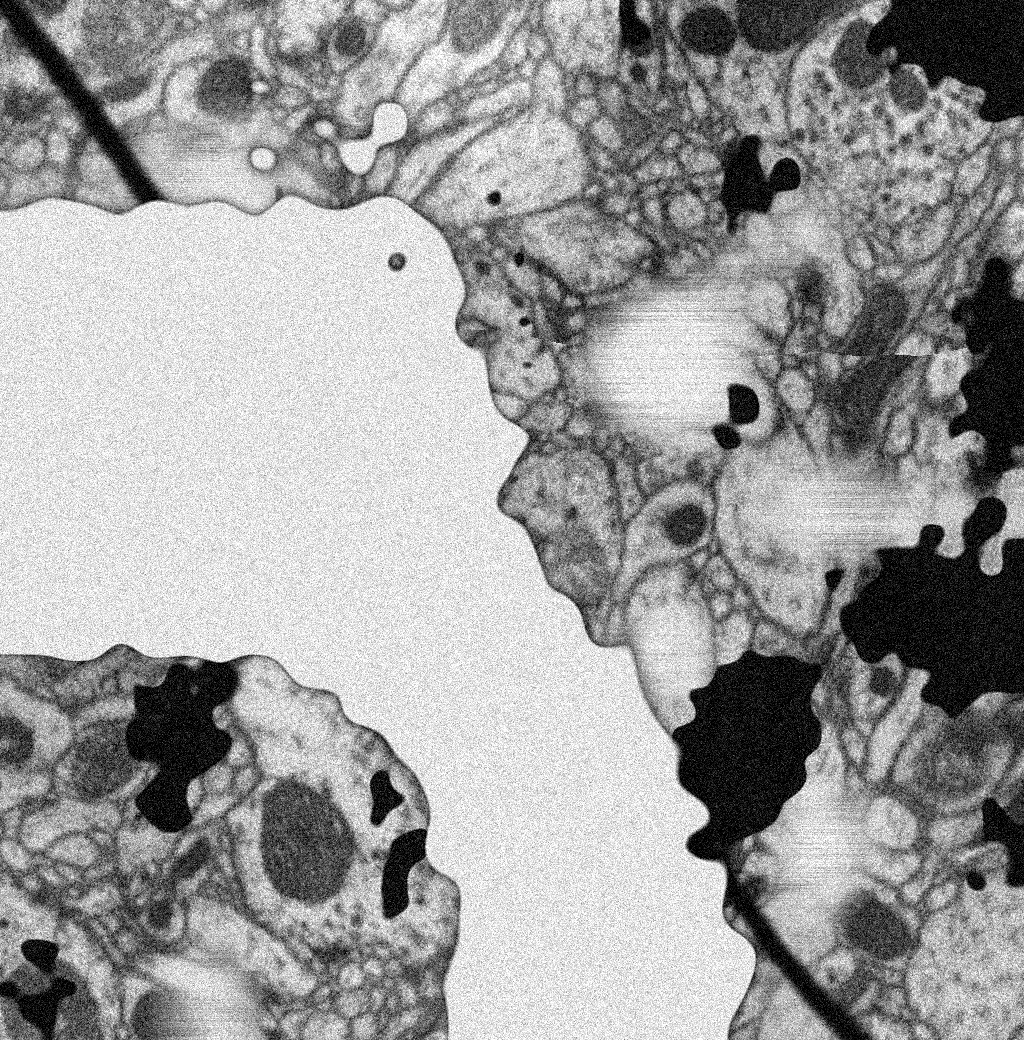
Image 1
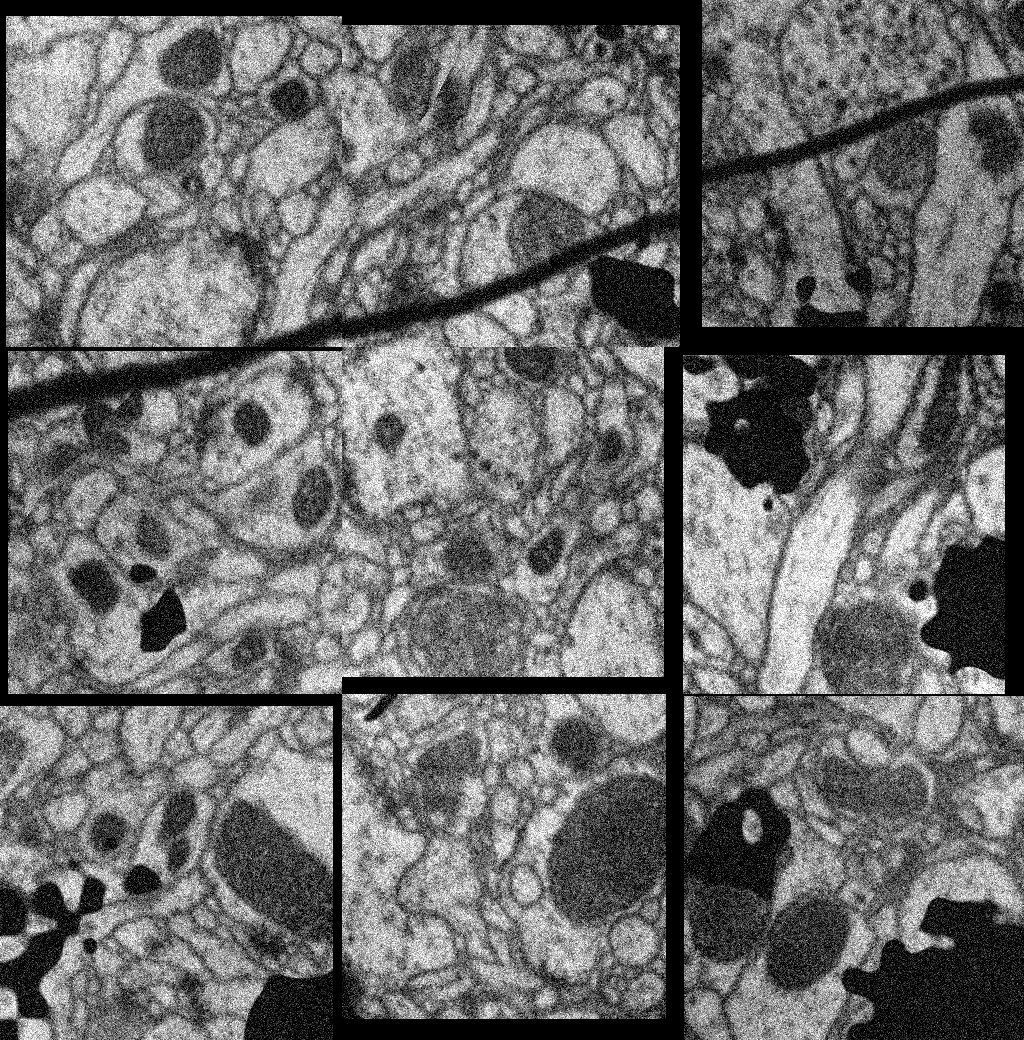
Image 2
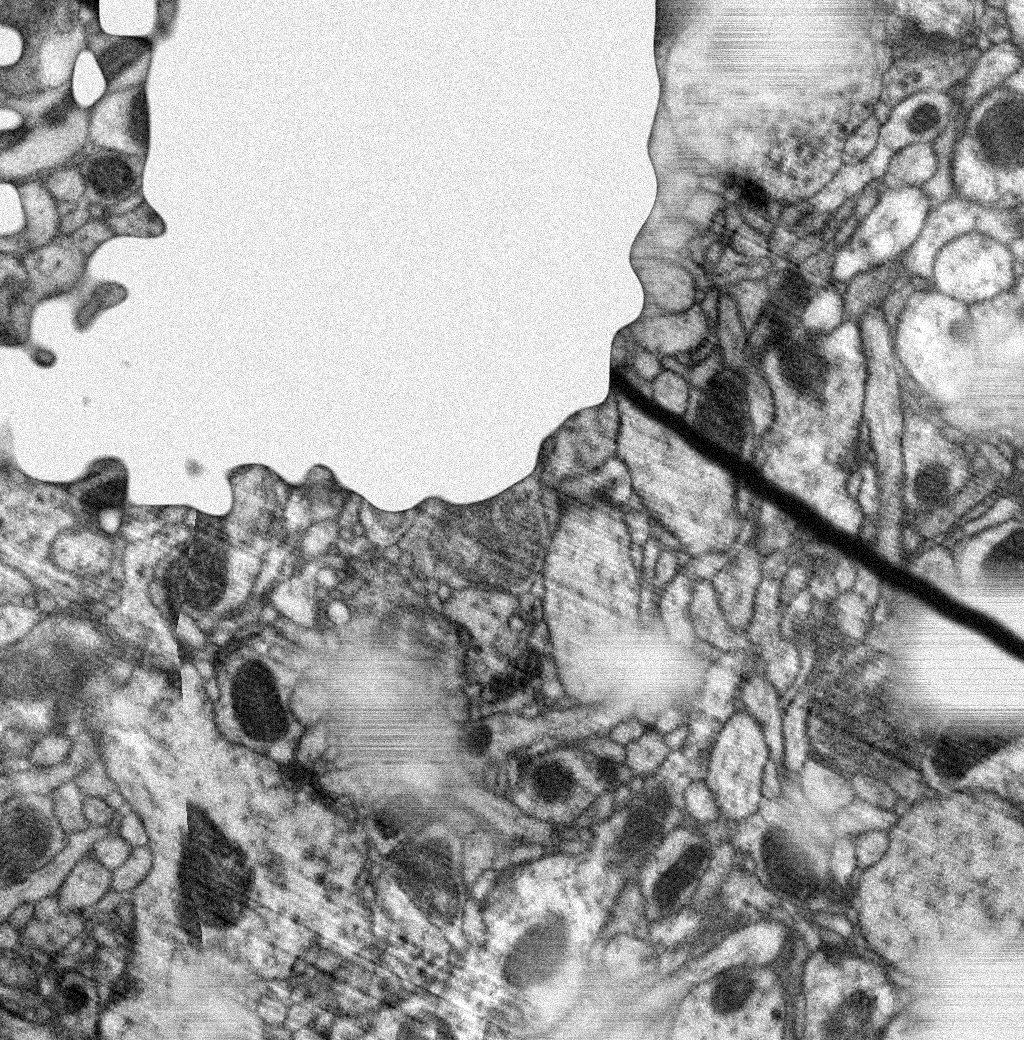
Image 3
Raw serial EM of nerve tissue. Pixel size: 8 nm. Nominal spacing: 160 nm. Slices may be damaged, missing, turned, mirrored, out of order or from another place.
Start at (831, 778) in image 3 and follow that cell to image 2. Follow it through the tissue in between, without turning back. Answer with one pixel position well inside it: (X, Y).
(865, 746)

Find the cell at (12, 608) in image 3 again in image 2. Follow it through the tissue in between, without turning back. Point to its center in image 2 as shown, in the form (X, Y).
(85, 500)

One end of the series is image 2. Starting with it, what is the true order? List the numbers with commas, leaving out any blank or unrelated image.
2, 1, 3

